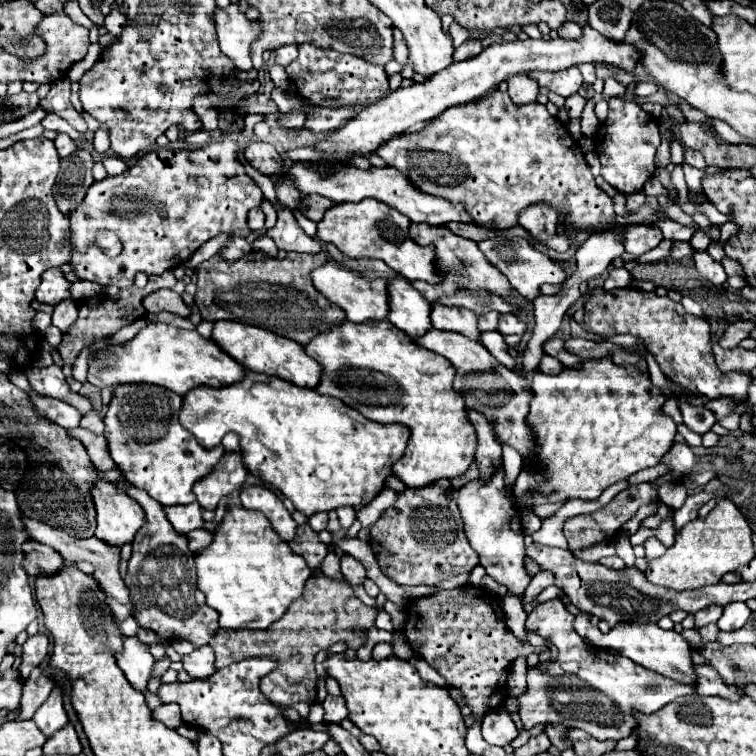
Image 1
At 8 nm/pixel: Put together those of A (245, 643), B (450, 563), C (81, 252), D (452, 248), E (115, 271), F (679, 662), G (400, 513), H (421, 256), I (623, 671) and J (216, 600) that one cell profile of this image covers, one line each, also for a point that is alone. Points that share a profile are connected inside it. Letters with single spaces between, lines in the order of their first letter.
A
B G
C E
D
F
H
I
J

